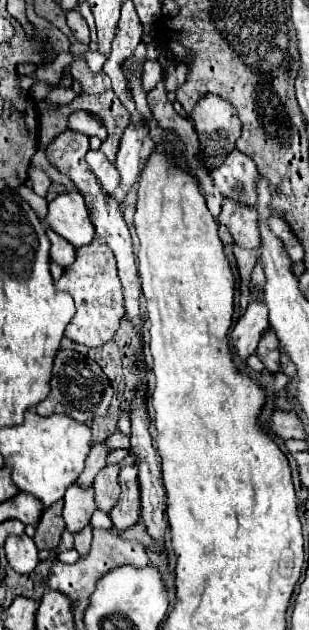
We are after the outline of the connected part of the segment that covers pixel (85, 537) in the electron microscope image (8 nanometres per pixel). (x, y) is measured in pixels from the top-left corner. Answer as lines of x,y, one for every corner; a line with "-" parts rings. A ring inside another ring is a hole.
87,525
84,529
73,536
74,548
77,550
80,556
86,555
90,550
90,545
92,542
93,528
91,525

